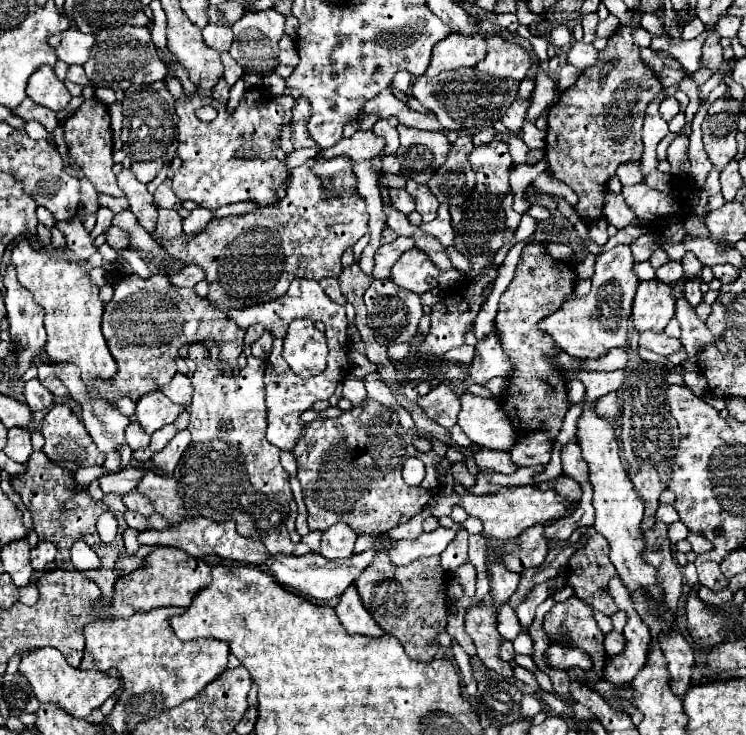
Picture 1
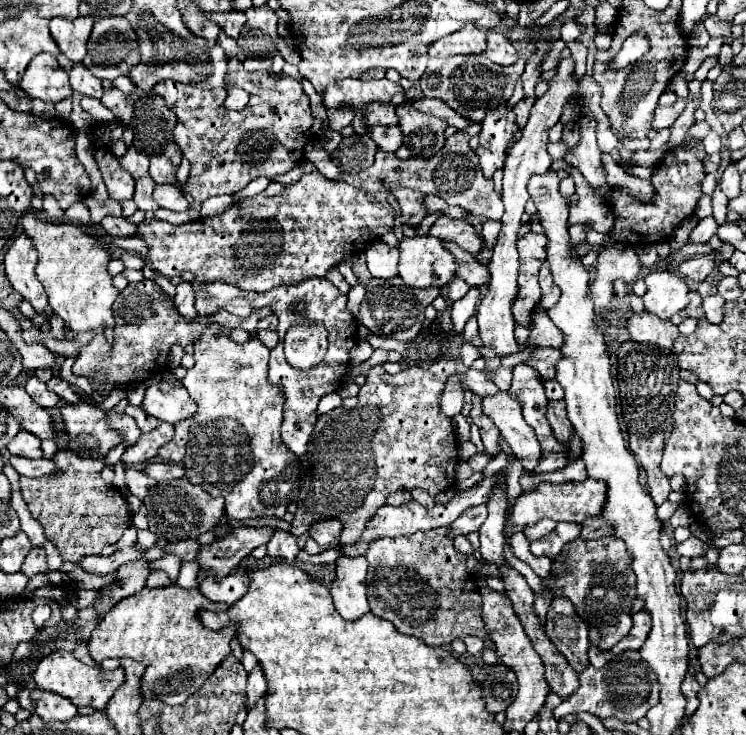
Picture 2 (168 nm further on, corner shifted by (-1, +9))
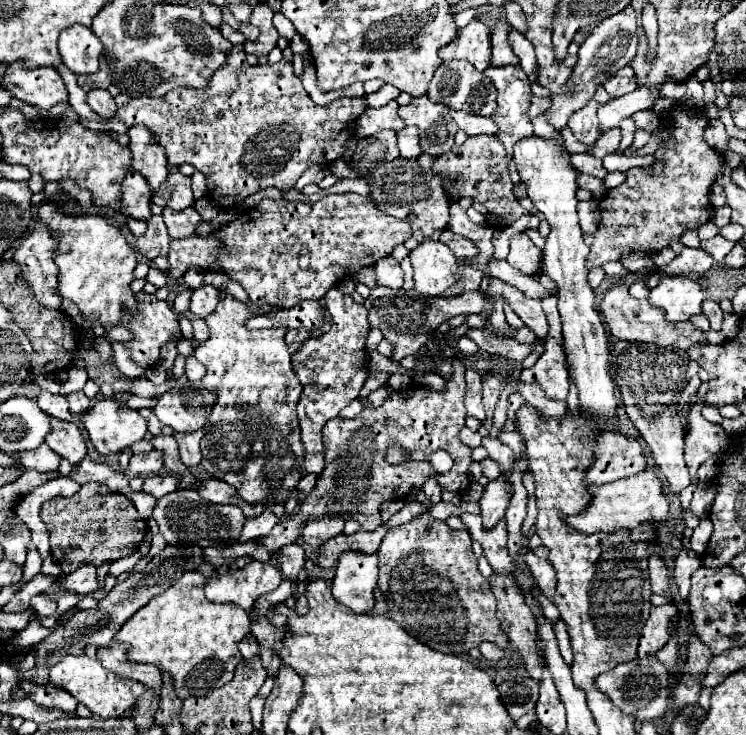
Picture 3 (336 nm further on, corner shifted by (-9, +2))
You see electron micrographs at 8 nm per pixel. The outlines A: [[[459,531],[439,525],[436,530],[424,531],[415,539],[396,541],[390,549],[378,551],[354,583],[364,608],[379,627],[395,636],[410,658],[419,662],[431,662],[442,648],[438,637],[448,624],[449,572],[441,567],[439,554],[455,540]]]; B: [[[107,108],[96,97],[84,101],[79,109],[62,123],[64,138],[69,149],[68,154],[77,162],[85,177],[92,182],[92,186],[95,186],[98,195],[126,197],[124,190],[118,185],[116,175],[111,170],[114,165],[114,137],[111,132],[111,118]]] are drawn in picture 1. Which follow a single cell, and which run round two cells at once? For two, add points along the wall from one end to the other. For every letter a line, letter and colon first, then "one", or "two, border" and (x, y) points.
A: two, border (385, 550), (389, 559), (397, 565), (403, 565), (419, 557), (438, 556)
B: one

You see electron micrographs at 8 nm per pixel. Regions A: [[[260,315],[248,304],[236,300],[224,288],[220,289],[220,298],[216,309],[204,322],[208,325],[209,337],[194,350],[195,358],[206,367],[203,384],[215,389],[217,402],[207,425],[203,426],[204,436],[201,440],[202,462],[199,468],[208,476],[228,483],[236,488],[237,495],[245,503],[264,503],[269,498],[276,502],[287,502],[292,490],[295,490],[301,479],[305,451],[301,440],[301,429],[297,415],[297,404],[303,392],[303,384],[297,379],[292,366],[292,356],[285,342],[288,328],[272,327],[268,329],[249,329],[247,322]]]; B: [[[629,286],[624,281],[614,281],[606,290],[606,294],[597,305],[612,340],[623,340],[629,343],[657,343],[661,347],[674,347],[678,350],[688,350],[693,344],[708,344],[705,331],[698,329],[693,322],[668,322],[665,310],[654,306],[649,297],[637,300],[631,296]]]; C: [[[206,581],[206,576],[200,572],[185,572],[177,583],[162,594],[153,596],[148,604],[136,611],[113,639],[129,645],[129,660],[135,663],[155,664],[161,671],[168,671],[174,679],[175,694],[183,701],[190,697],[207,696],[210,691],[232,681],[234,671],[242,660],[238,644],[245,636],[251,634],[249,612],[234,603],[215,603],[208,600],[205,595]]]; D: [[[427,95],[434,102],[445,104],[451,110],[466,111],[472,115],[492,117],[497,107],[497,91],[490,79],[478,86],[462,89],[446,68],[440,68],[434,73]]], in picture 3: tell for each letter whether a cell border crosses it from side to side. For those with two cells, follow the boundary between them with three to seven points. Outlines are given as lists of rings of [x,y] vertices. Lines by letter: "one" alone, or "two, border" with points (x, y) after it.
A: one
B: one
C: one
D: one

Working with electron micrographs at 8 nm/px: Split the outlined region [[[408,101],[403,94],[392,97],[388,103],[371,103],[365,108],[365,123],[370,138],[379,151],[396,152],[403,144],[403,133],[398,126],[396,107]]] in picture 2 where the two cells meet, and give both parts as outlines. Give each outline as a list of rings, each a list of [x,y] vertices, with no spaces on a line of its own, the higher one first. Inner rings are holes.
[[[403,94],[392,97],[388,103],[371,103],[365,108],[365,123],[367,128],[375,126],[398,126],[398,116],[396,115],[396,107],[408,101]]]
[[[375,126],[369,128],[369,132],[379,151],[396,152],[403,144],[403,133],[399,126]]]

